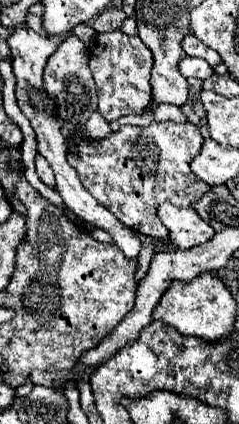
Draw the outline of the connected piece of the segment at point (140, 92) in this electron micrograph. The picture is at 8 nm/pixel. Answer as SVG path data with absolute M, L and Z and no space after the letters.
M122 31L98 33L94 45L90 49L88 67L96 81L98 91L98 111L102 117L114 121L128 113L142 113L150 105L152 87L150 87L150 71L152 71L152 51L142 43L140 37L130 37Z

